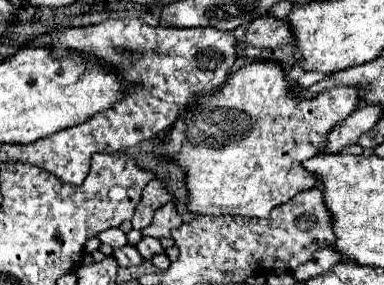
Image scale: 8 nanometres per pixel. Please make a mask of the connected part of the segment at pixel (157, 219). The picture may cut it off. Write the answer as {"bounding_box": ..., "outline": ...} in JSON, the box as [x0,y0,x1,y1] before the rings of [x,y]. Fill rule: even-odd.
{"bounding_box":[143,202,183,238],"outline":[[[175,202],[165,204],[163,208],[159,208],[153,216],[153,222],[143,230],[143,236],[153,236],[153,238],[169,238],[171,230],[179,228],[183,224],[183,218],[177,210]]]}

